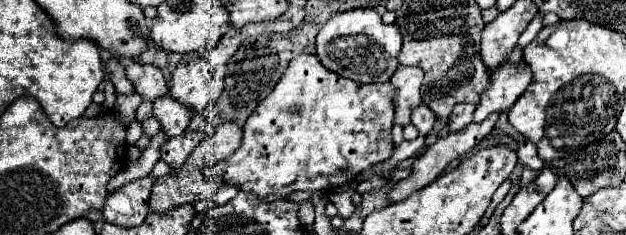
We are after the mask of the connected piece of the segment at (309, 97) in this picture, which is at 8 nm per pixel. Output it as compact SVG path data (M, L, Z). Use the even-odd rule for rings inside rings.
M297 55L275 89L249 115L243 125L241 147L231 157L217 163L223 171L223 181L255 193L261 201L283 199L291 191L325 191L348 182L349 177L357 177L361 171L391 157L395 93L397 91L393 91L391 83L361 85L329 71L323 63L319 63L317 55Z

